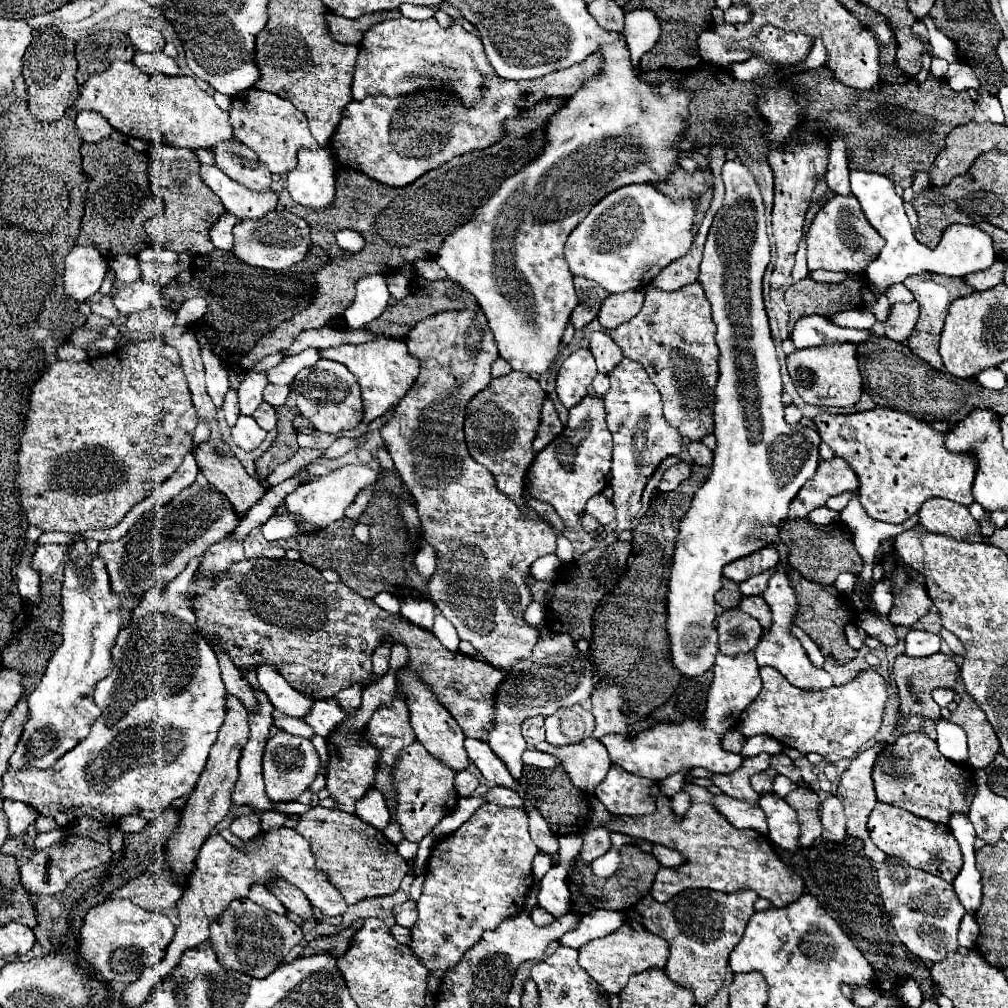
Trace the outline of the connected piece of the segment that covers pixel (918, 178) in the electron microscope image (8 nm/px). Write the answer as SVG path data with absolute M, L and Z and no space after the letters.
M915 171L911 189L913 189L915 193L925 193L925 191L929 191L929 187L933 187L929 173L927 173L927 171Z

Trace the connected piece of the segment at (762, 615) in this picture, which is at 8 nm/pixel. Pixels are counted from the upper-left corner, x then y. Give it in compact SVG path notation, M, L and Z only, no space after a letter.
M743 597L739 609L749 613L751 617L755 617L761 623L761 627L769 629L769 625L771 625L771 609L769 609L769 605L765 603L763 597Z

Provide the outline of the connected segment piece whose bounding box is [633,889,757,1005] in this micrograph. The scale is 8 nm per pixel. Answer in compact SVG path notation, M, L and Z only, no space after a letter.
M687 889L667 903L655 901L651 895L641 899L633 911L641 923L655 935L661 935L669 943L669 961L665 971L673 981L691 989L699 1005L705 1005L717 989L723 985L727 959L733 947L741 941L745 925L753 915L753 903L757 893L743 889L733 893L709 891L709 889Z

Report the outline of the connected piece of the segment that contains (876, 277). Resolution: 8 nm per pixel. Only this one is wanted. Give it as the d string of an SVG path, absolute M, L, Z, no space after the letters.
M851 171L851 191L863 207L867 221L879 231L879 235L887 241L881 249L879 257L867 267L867 285L873 293L885 293L893 283L901 283L907 275L921 275L925 271L941 273L949 277L963 277L977 271L987 271L995 263L995 251L991 237L973 225L949 225L937 249L929 249L917 241L915 233L908 221L901 197L895 193L895 185L885 179L885 175Z

